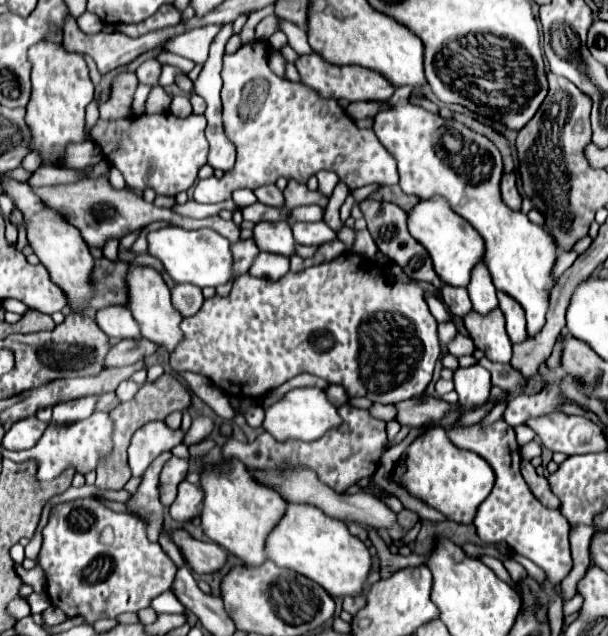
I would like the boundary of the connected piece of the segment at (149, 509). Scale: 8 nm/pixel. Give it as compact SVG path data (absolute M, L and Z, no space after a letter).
M163 452L145 472L141 486L137 488L137 492L125 502L125 506L129 508L129 512L147 516L147 526L149 526L149 538L159 538L161 526L163 526L163 518L165 518L165 508L159 500L159 474L163 464L171 458L171 452Z

